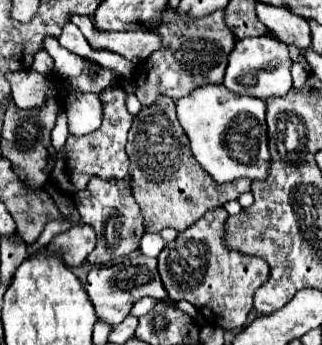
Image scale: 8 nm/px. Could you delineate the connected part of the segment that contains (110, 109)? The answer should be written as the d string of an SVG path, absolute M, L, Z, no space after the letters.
M114 88L114 90L104 90L100 92L100 100L104 104L104 120L102 126L86 136L68 136L68 142L64 146L64 156L62 156L62 164L58 160L58 164L54 166L52 178L54 182L60 186L62 192L66 194L76 194L78 190L82 190L88 184L88 178L92 174L100 176L100 178L130 178L128 166L128 154L126 154L126 136L132 124L132 114L128 114L124 100L126 100L126 92L122 88Z

